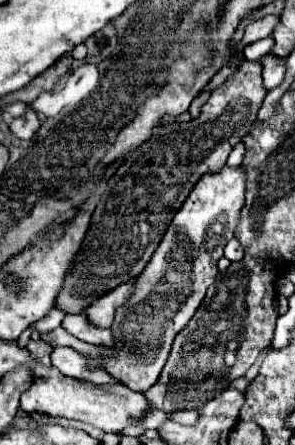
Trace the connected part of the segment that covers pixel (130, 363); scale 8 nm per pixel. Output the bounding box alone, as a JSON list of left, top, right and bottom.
[89,166,243,392]

